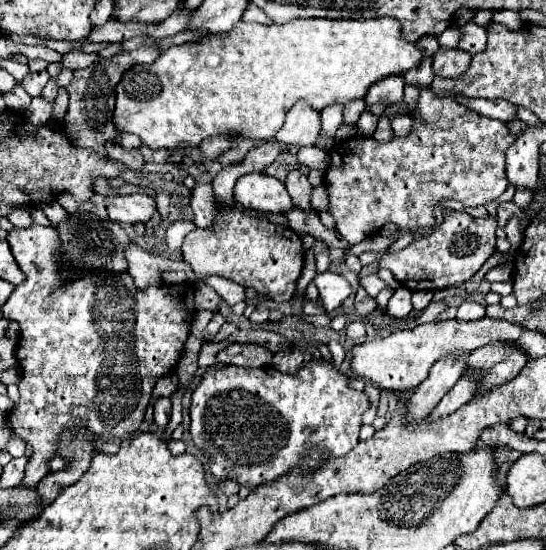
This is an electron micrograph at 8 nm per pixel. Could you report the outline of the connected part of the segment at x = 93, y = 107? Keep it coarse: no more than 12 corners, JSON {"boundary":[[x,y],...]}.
{"boundary":[[144,44],[74,70],[66,138],[106,158],[116,86],[160,50]]}

